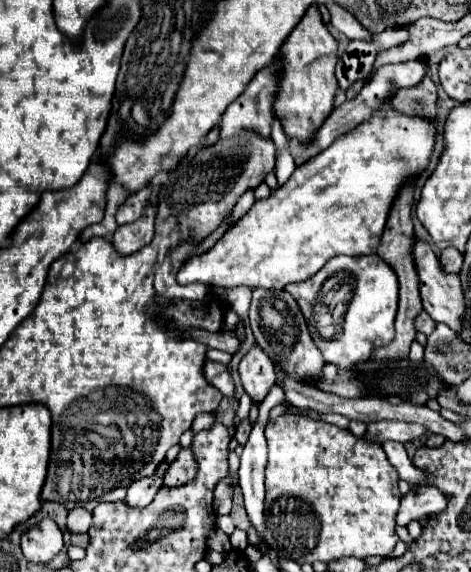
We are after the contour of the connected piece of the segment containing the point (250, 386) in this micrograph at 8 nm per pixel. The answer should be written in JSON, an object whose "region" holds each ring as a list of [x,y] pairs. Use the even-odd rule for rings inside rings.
{"region":[[[254,345],[248,351],[248,355],[242,357],[238,373],[242,379],[244,391],[250,395],[252,403],[256,403],[256,405],[260,405],[264,401],[270,387],[276,383],[274,365],[258,345]]]}

